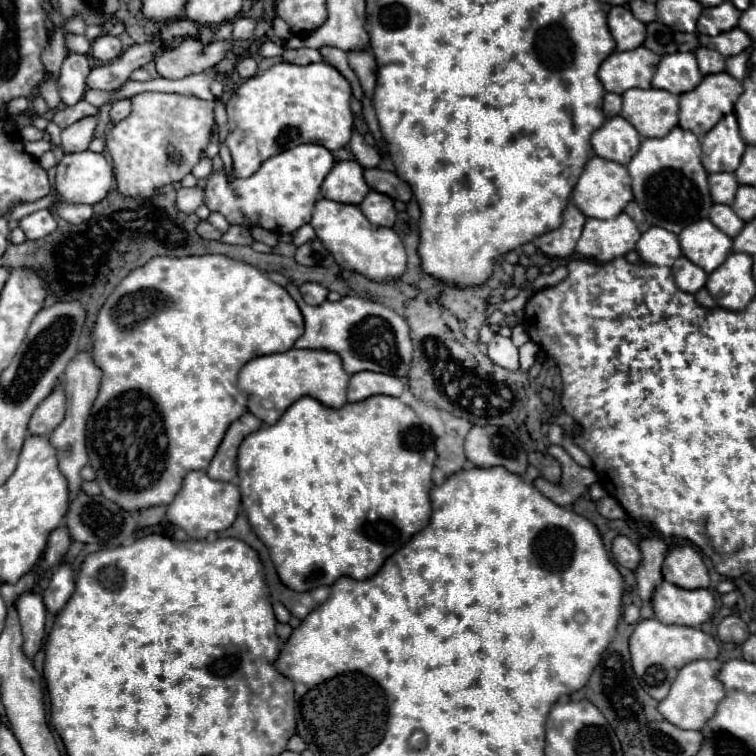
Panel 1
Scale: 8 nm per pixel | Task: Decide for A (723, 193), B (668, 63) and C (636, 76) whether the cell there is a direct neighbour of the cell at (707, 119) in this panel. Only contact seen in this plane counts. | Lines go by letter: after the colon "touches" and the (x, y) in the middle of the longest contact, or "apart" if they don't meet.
A: apart
B: touches (693, 88)
C: apart

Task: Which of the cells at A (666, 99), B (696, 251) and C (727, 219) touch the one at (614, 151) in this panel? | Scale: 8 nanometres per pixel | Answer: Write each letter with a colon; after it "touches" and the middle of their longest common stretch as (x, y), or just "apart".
A: touches (631, 125)
B: apart
C: apart

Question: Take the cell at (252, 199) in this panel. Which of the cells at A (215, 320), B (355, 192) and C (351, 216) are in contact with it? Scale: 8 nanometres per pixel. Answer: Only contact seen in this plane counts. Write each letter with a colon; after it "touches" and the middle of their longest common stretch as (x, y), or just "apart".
A: apart
B: touches (324, 179)
C: touches (312, 209)

